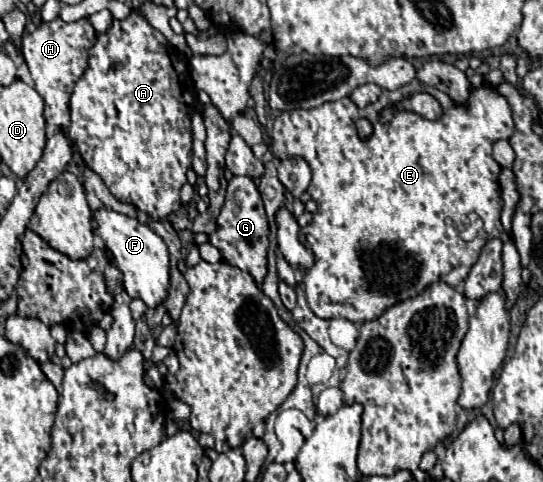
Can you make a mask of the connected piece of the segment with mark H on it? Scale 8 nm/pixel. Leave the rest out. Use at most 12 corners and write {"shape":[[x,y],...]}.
{"shape":[[86,18],[42,22],[22,56],[46,124],[68,130],[70,96],[96,38]]}

